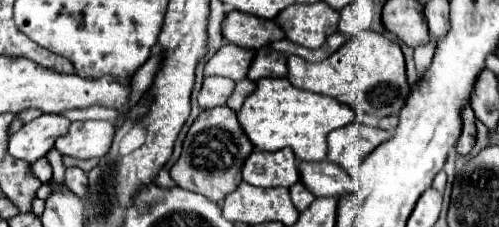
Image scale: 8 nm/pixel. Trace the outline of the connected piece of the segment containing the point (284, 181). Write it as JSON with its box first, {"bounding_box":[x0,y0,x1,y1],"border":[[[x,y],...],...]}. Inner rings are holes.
{"bounding_box":[242,148,300,188],"border":[[[282,148],[278,152],[262,152],[254,150],[242,168],[242,178],[260,188],[290,188],[300,180],[296,156],[290,148]]]}

